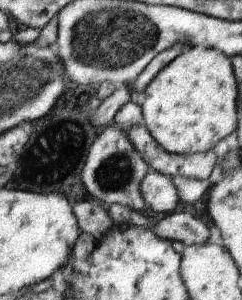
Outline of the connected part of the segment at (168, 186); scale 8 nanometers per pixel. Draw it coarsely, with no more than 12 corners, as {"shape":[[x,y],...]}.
{"shape":[[151,170],[142,184],[146,206],[171,214],[179,193],[169,175]]}

